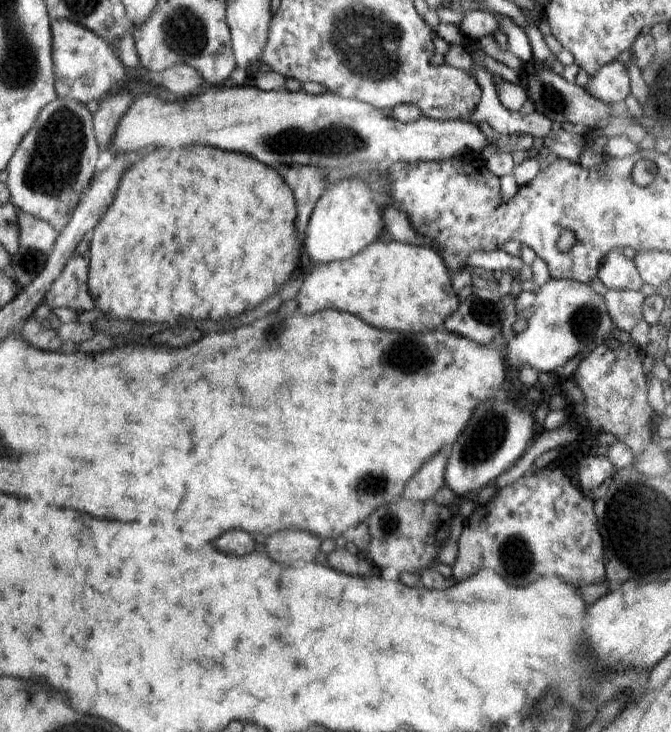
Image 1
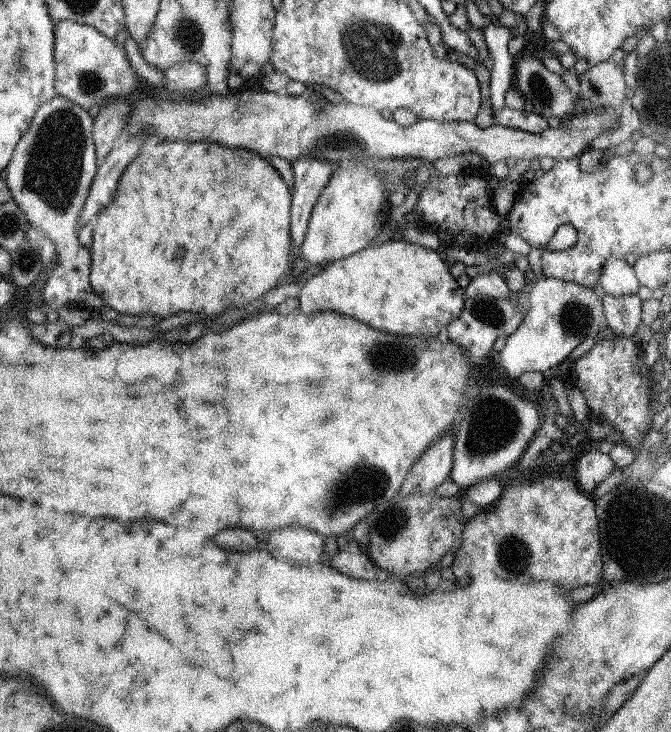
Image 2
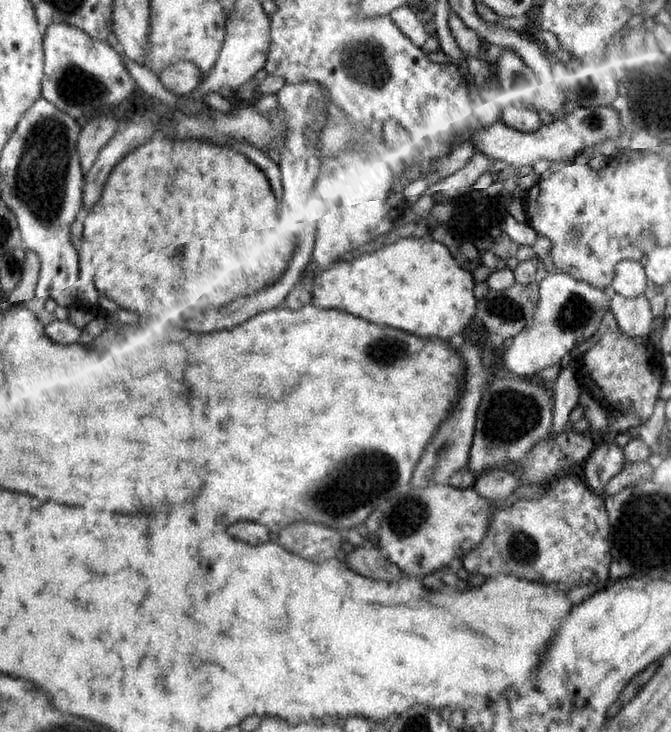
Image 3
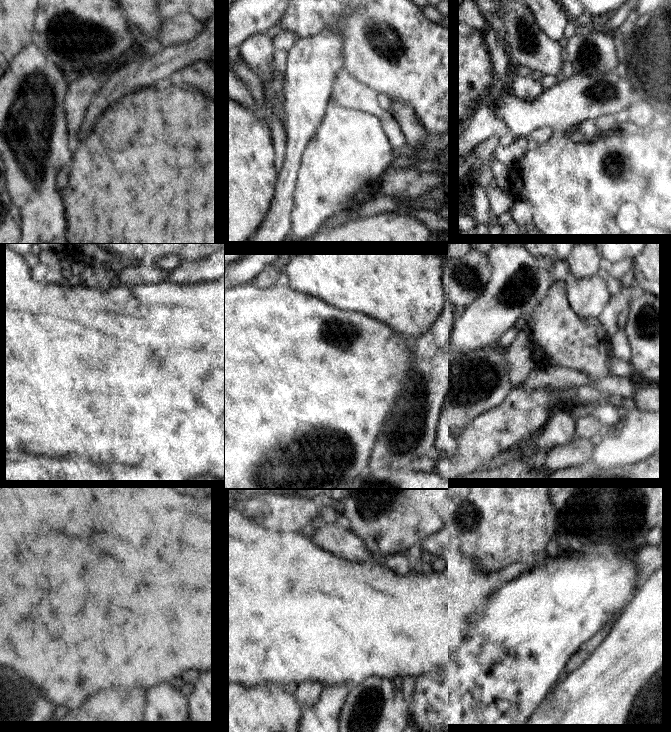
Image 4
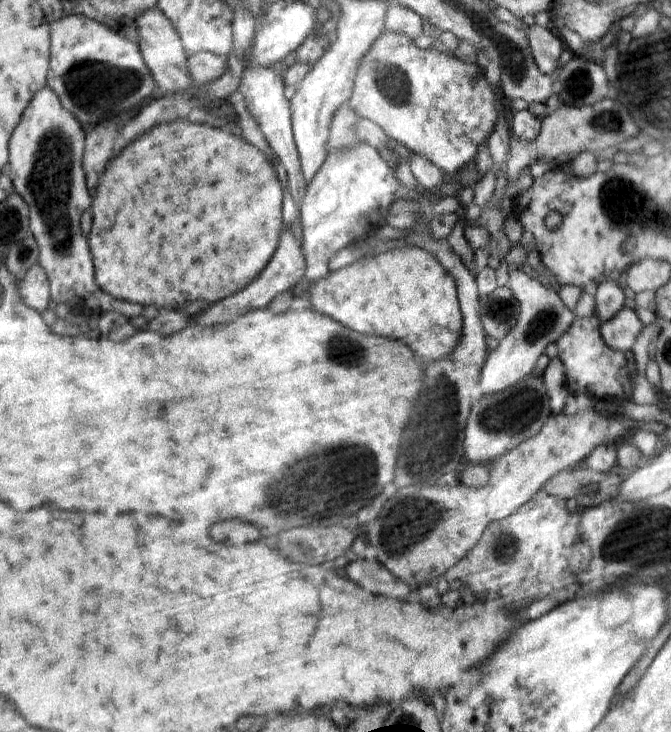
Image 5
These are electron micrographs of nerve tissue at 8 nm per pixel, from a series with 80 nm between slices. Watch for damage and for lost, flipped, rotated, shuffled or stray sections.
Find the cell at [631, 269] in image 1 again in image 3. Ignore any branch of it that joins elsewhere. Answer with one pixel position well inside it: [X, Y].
[630, 282]

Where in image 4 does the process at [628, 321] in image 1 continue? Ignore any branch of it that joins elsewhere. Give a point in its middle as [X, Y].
[588, 298]

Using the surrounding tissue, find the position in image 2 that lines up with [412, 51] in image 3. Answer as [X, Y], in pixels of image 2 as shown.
[423, 47]

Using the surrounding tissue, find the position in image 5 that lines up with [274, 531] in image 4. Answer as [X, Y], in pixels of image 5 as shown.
[301, 564]

